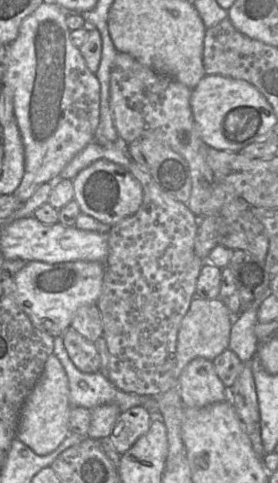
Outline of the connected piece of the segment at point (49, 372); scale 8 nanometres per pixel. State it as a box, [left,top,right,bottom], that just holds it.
[16,353,71,455]

